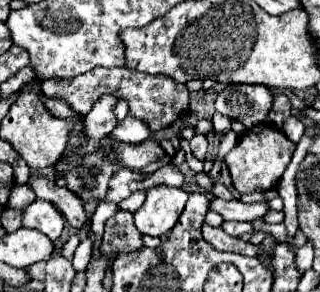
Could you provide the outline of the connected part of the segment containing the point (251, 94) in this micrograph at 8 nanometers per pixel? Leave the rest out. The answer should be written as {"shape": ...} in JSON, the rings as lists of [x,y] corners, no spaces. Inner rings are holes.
{"shape":[[[226,85],[216,97],[216,111],[244,121],[244,127],[250,129],[258,123],[264,123],[272,107],[274,95],[264,85]]]}

